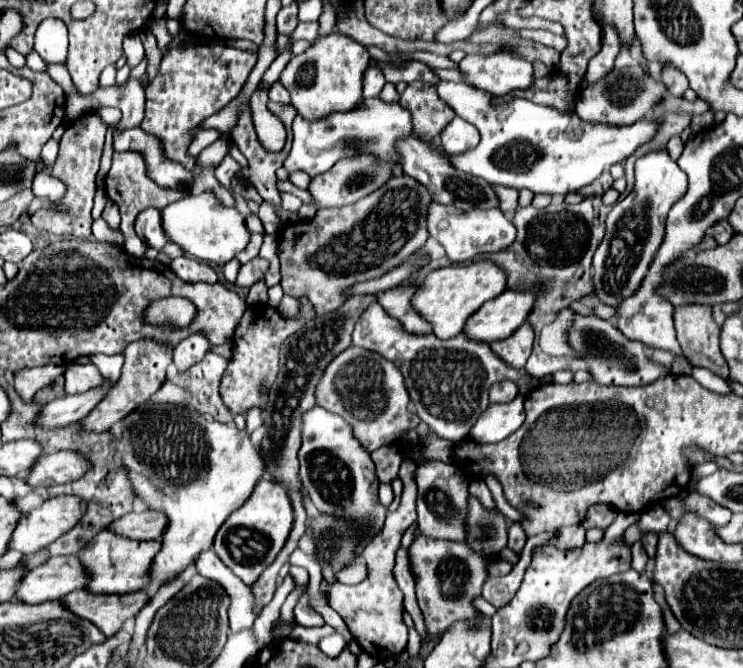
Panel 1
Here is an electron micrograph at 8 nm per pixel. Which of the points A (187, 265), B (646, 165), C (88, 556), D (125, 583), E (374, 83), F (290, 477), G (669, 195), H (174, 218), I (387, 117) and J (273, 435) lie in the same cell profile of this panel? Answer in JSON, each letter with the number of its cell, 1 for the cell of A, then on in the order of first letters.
{"A":1,"B":2,"C":3,"D":3,"E":4,"F":5,"G":2,"H":6,"I":7,"J":5}

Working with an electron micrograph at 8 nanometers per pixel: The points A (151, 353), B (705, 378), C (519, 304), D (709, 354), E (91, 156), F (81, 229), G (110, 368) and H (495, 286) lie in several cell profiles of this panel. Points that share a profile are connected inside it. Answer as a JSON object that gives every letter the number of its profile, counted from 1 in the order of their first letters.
{"A":1,"B":2,"C":3,"D":4,"E":5,"F":5,"G":6,"H":7}

